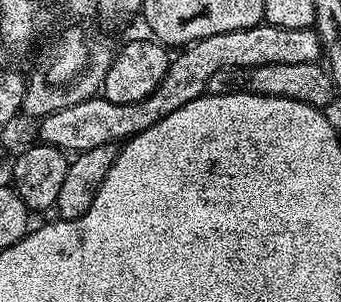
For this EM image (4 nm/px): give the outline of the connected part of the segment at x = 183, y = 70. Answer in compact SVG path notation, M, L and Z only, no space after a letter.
M261 23L249 29L226 31L222 35L210 35L206 39L181 48L177 53L180 54L177 57L175 54L169 60L166 75L162 75L162 83L158 83L158 87L150 95L146 95L146 99L140 99L138 103L110 103L103 95L97 95L82 103L74 103L74 107L66 107L62 111L51 113L49 117L43 118L39 122L39 140L43 144L53 145L72 155L90 151L92 147L123 143L128 138L137 137L139 133L146 131L146 127L154 127L154 123L158 123L158 119L166 119L166 115L178 111L178 107L205 96L210 83L210 75L214 75L214 71L262 67L266 63L317 63L322 57L319 36L313 28L278 27L267 23Z

